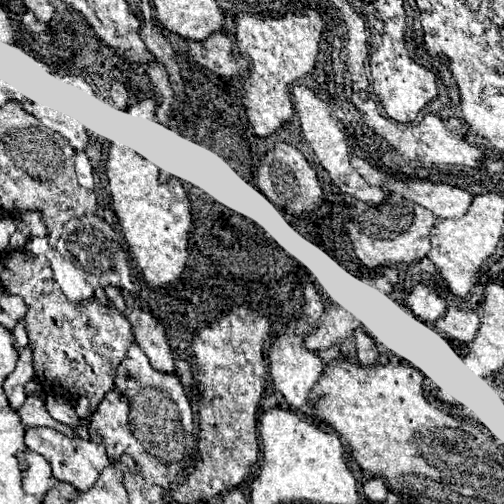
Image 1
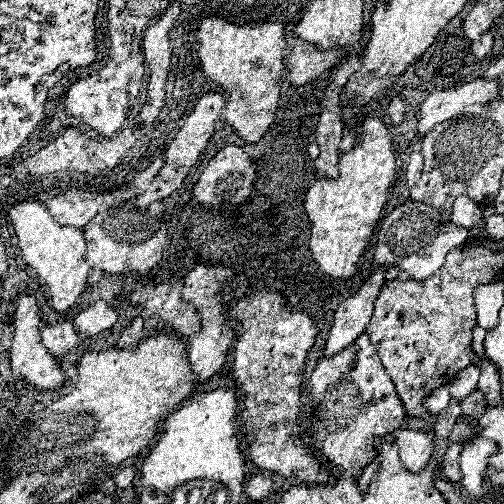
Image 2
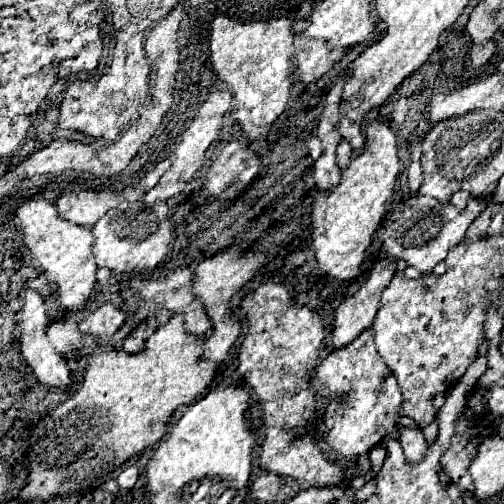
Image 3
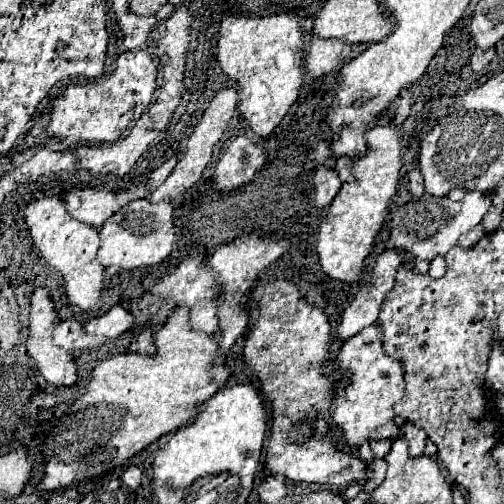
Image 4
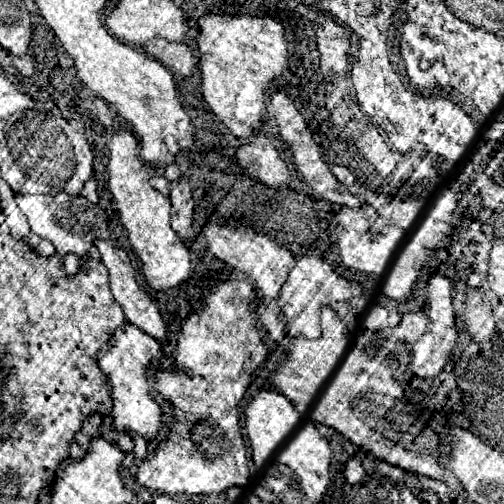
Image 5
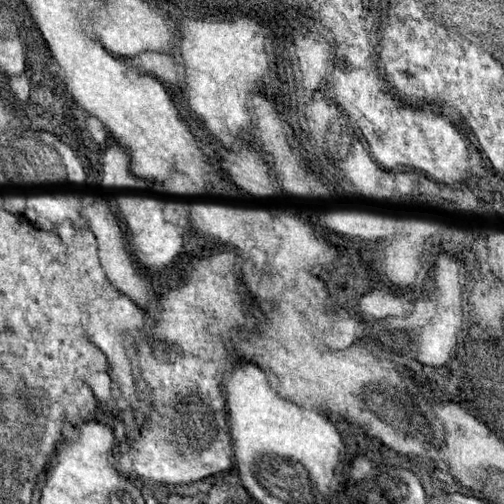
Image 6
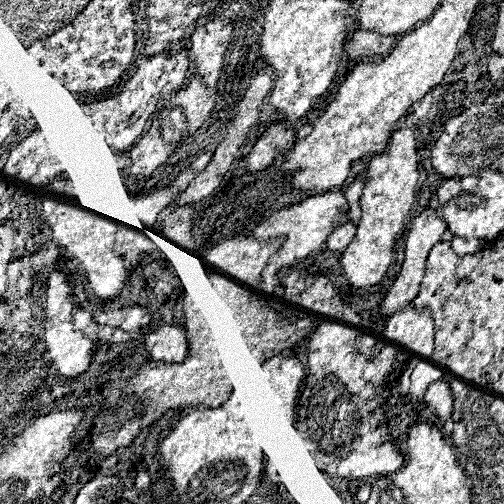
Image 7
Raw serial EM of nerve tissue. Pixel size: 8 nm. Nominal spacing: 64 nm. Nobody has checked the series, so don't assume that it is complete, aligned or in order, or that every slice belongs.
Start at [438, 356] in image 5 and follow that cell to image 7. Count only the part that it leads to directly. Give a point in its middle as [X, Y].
[70, 351]

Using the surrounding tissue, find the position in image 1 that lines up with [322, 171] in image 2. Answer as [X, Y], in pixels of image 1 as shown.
[171, 185]

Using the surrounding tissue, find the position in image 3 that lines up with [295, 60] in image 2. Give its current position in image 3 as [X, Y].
[295, 60]

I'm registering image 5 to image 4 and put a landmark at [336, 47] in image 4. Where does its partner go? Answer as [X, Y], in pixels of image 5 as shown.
[172, 50]

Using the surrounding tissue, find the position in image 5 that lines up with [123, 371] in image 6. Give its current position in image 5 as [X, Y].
[128, 390]

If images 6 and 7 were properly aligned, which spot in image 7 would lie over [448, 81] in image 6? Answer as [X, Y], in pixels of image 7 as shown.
[61, 72]

